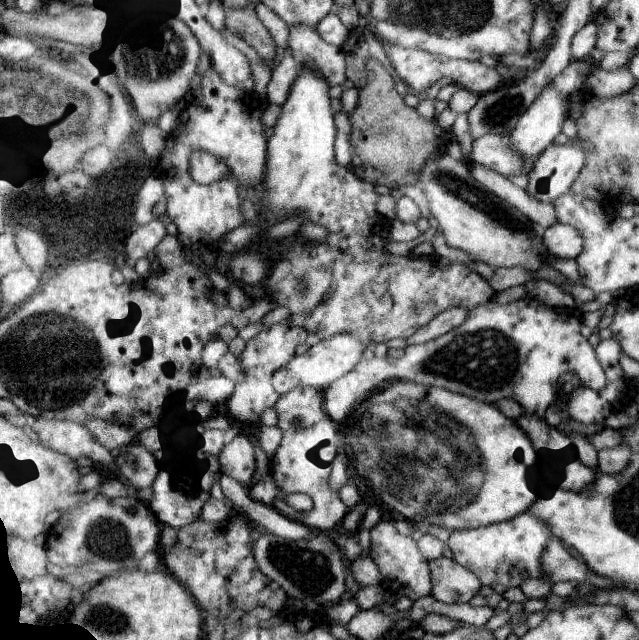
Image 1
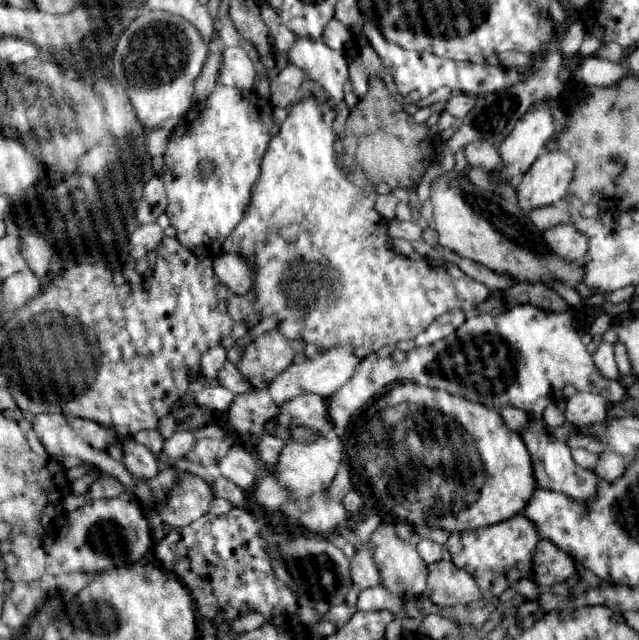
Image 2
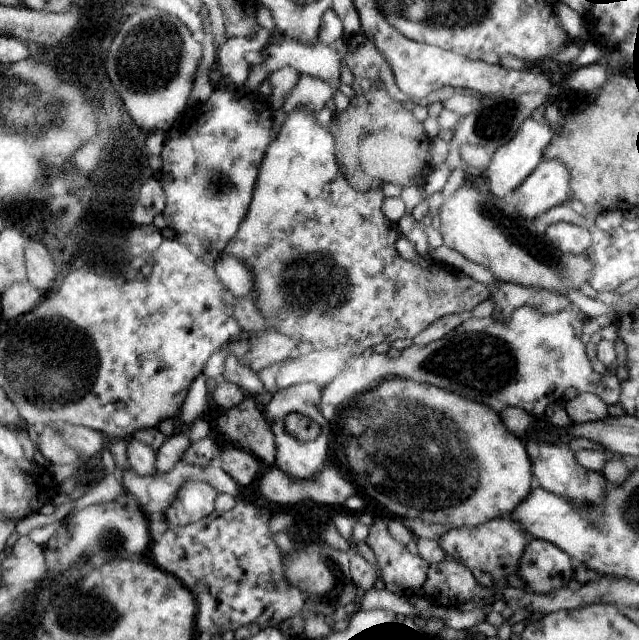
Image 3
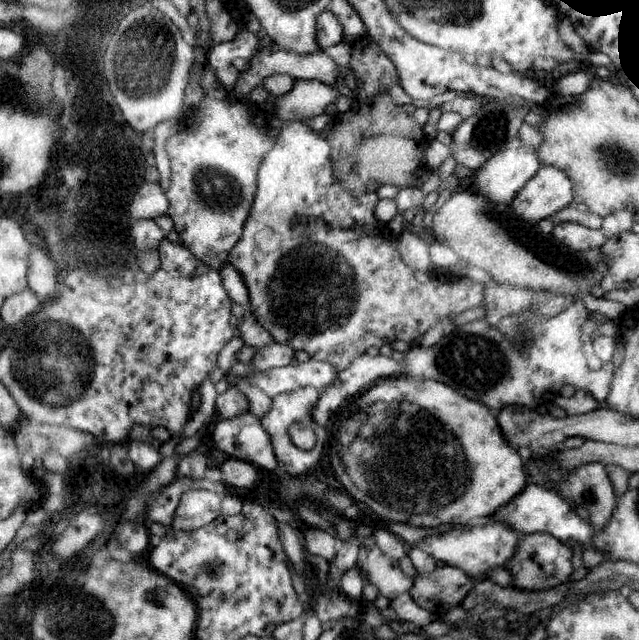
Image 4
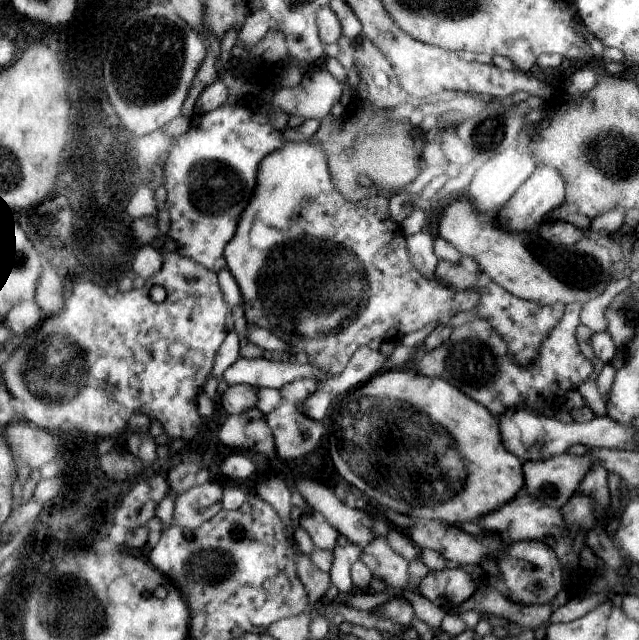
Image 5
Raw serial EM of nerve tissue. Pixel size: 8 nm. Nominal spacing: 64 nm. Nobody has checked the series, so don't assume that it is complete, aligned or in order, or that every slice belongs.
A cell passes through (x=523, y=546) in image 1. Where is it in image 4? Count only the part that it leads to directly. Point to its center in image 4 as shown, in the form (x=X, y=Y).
(x=484, y=548)

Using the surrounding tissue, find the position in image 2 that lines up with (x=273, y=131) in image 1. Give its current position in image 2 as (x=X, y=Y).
(x=274, y=131)

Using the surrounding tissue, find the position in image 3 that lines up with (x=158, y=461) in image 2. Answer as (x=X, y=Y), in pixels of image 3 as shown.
(x=159, y=460)

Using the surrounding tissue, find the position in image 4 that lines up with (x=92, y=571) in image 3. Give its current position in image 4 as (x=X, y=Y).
(x=91, y=576)

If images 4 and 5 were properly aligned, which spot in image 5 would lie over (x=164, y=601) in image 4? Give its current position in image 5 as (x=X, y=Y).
(x=162, y=596)

